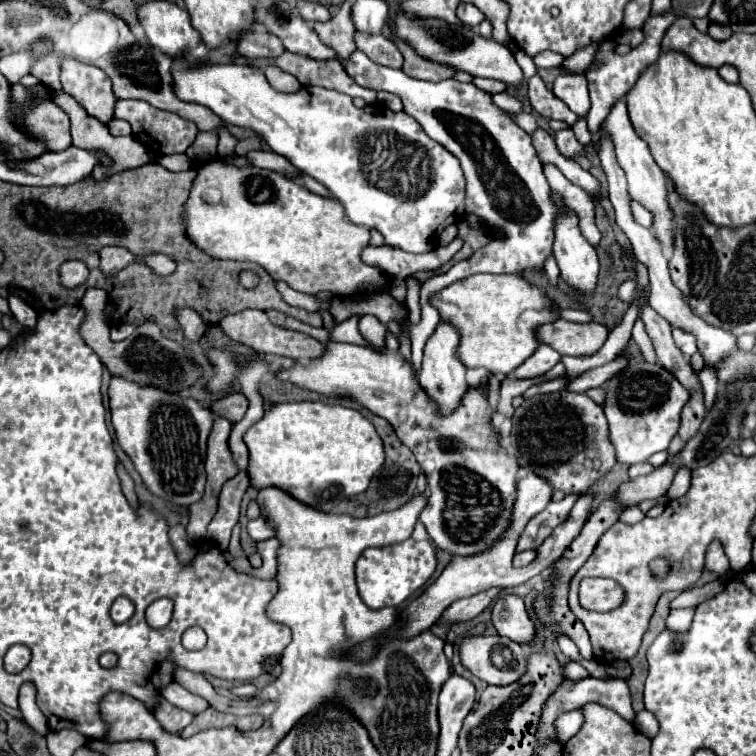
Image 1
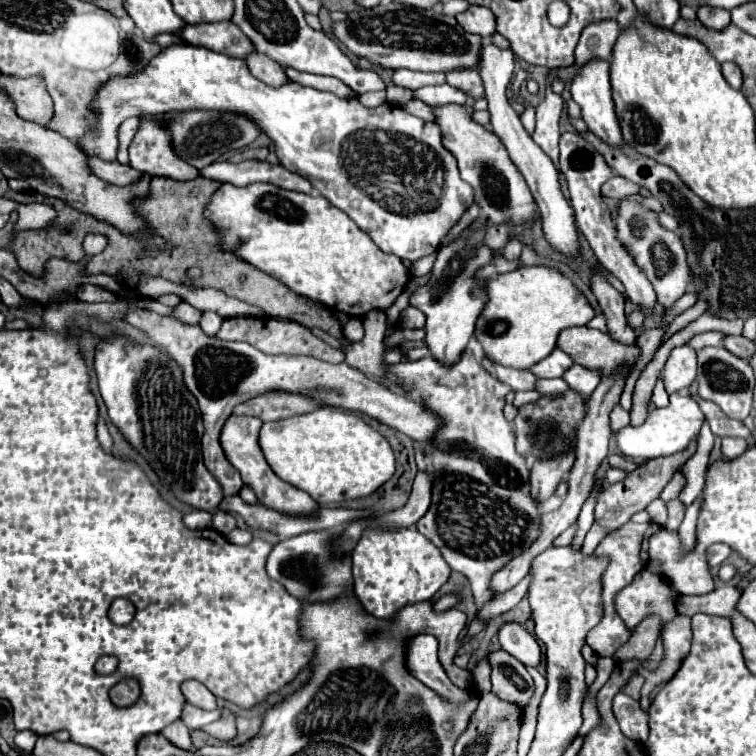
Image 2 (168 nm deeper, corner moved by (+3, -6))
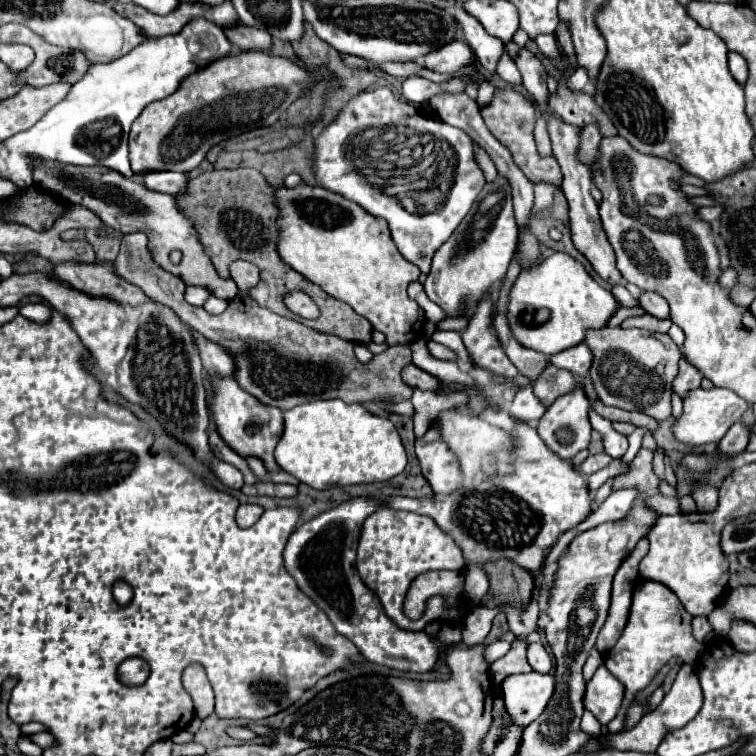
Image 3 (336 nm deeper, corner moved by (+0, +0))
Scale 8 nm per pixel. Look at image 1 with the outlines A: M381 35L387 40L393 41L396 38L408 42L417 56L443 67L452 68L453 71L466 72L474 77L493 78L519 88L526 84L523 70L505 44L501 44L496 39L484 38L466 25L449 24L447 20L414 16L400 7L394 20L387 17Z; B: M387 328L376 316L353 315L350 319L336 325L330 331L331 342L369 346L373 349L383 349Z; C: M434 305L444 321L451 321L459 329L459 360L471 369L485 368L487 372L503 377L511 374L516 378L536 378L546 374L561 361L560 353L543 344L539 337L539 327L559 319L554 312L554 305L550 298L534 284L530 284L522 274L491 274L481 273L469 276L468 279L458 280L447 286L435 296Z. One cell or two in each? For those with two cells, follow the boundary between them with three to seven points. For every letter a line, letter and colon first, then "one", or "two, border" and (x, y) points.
A: one
B: two, border (361, 317), (357, 323), (358, 331), (370, 344)
C: two, border (543, 344), (526, 360), (511, 373)

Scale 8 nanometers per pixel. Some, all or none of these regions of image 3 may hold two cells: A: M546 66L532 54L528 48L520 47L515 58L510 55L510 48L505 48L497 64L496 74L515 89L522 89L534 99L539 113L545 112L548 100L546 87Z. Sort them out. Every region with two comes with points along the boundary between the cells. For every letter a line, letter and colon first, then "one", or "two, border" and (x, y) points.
A: two, border (513, 58), (513, 62), (521, 77), (522, 88)

